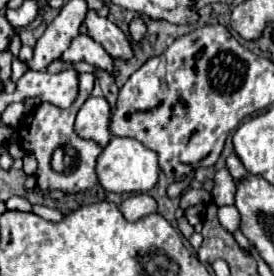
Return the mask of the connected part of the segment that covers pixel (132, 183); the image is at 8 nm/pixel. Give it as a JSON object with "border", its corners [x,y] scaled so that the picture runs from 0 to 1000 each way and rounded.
{"border":[[[405,500],[405,514],[376,536],[369,565],[354,572],[347,630],[376,688],[391,696],[544,696],[573,667],[580,638],[580,594],[573,558],[558,543],[536,543],[515,514],[485,500]]]}

